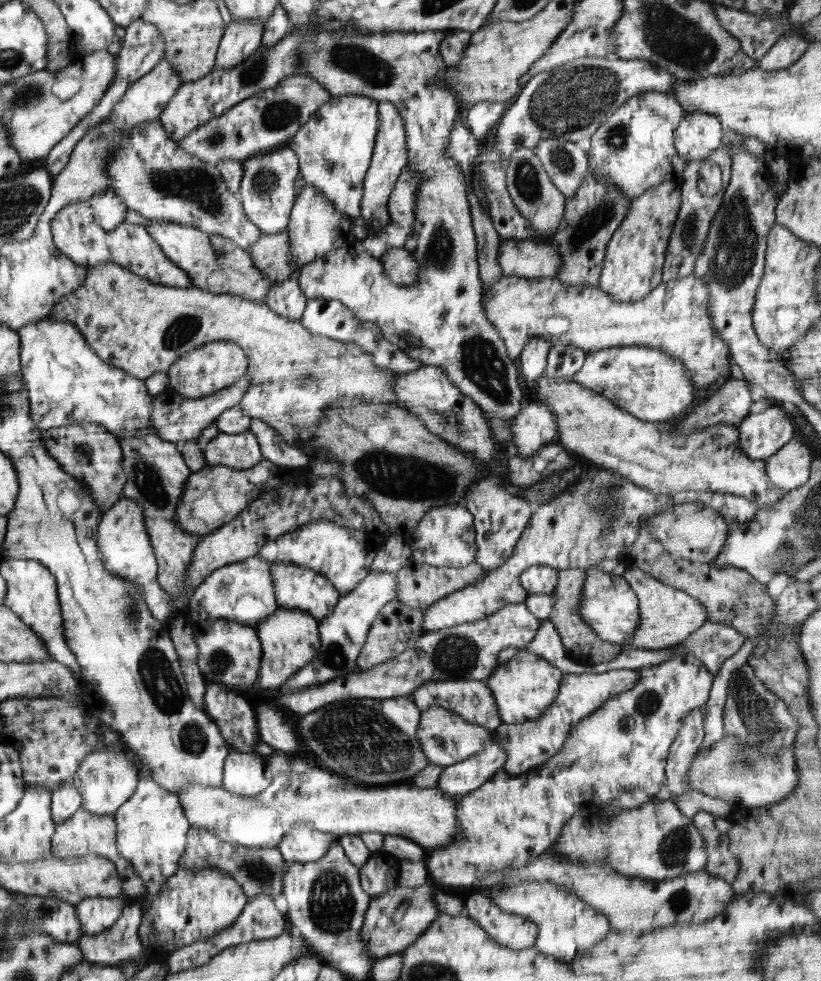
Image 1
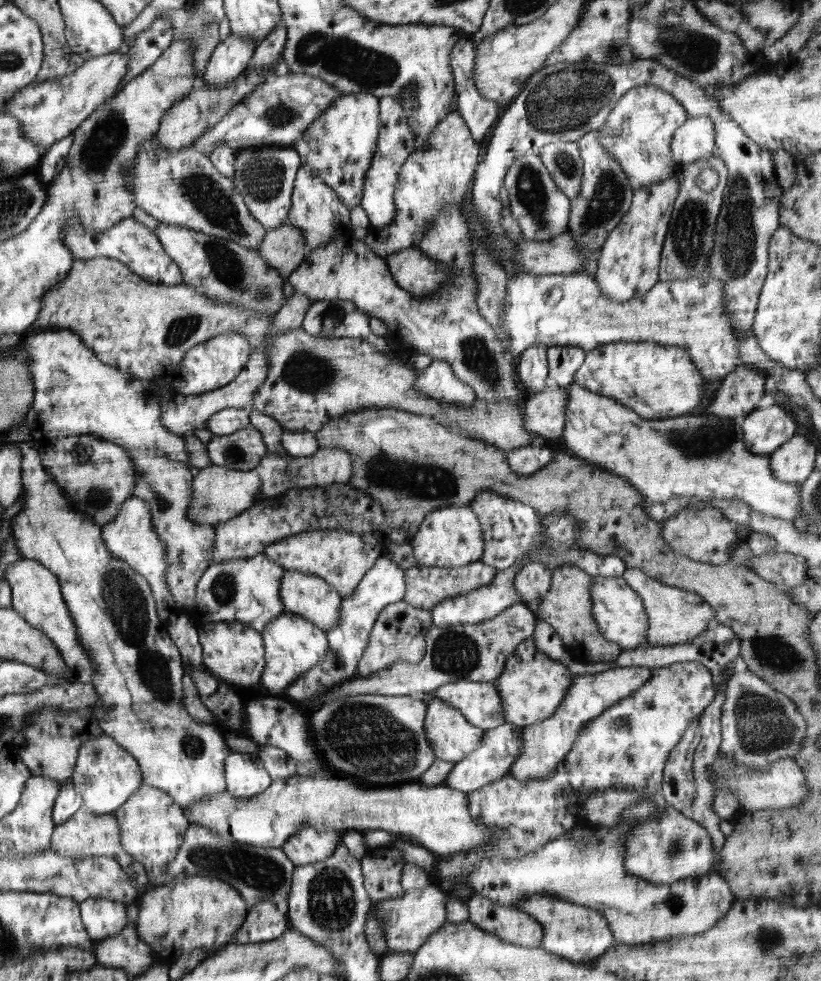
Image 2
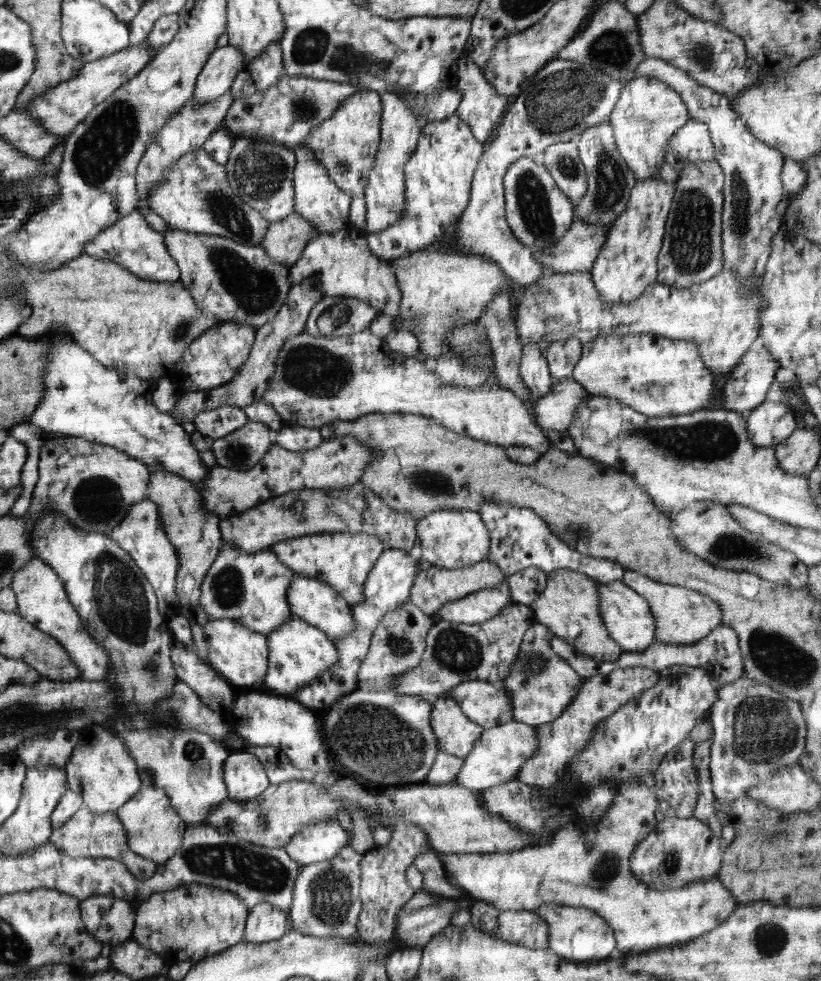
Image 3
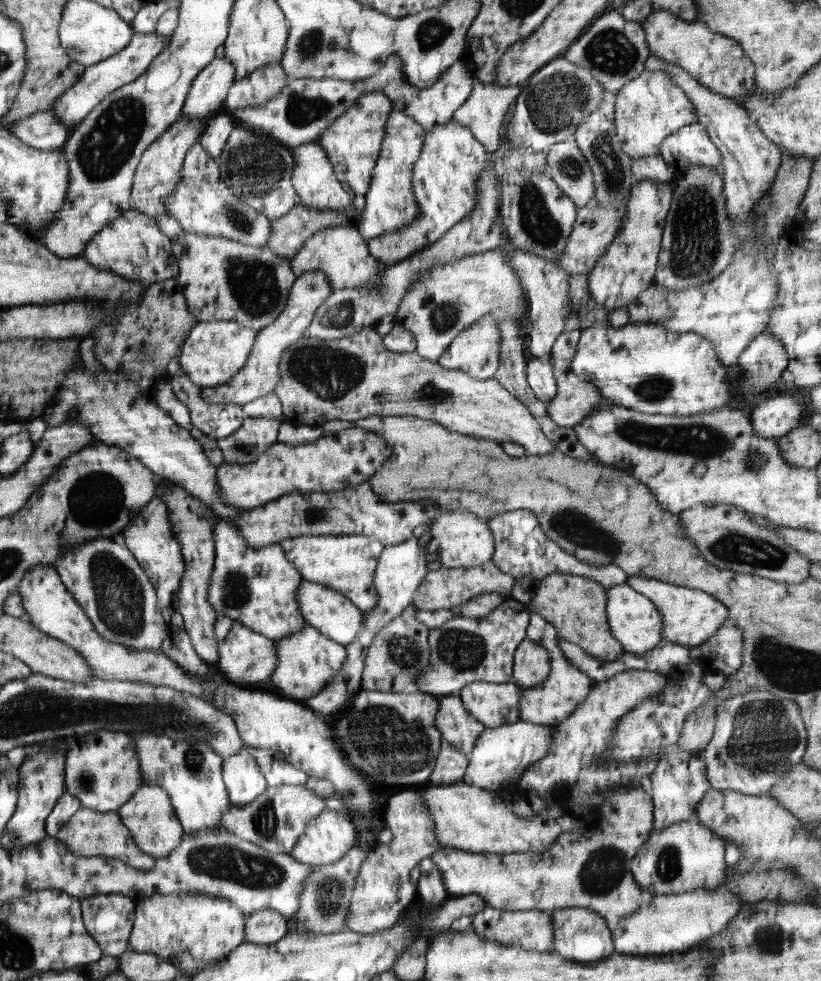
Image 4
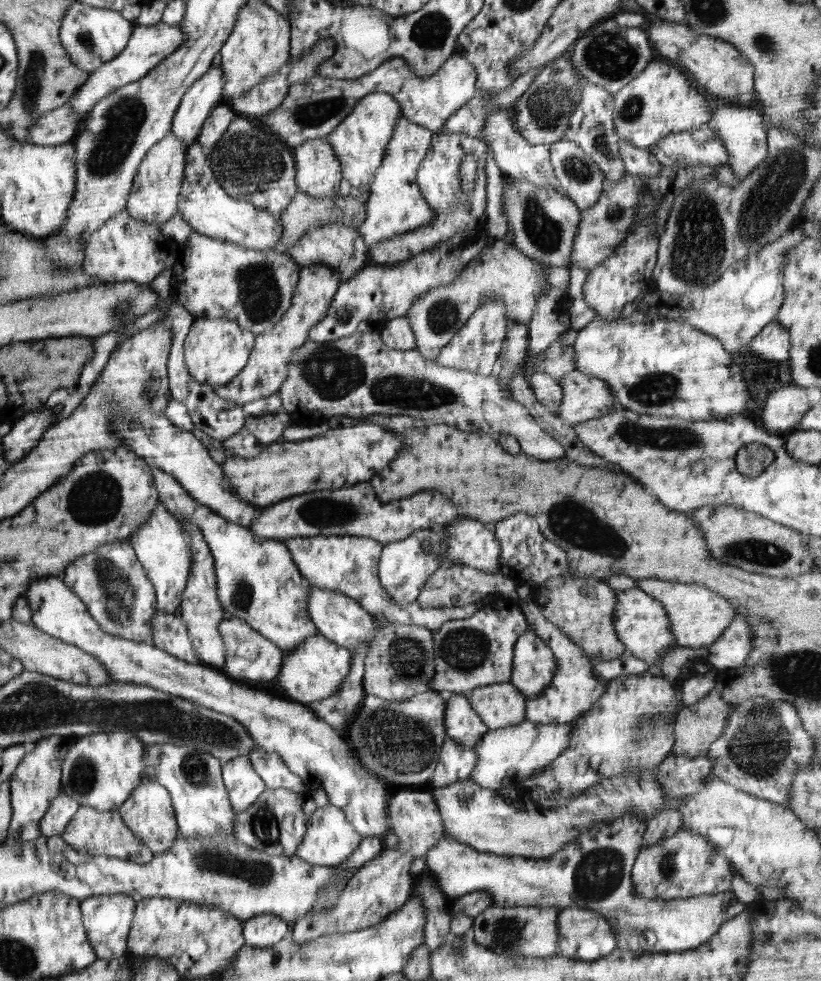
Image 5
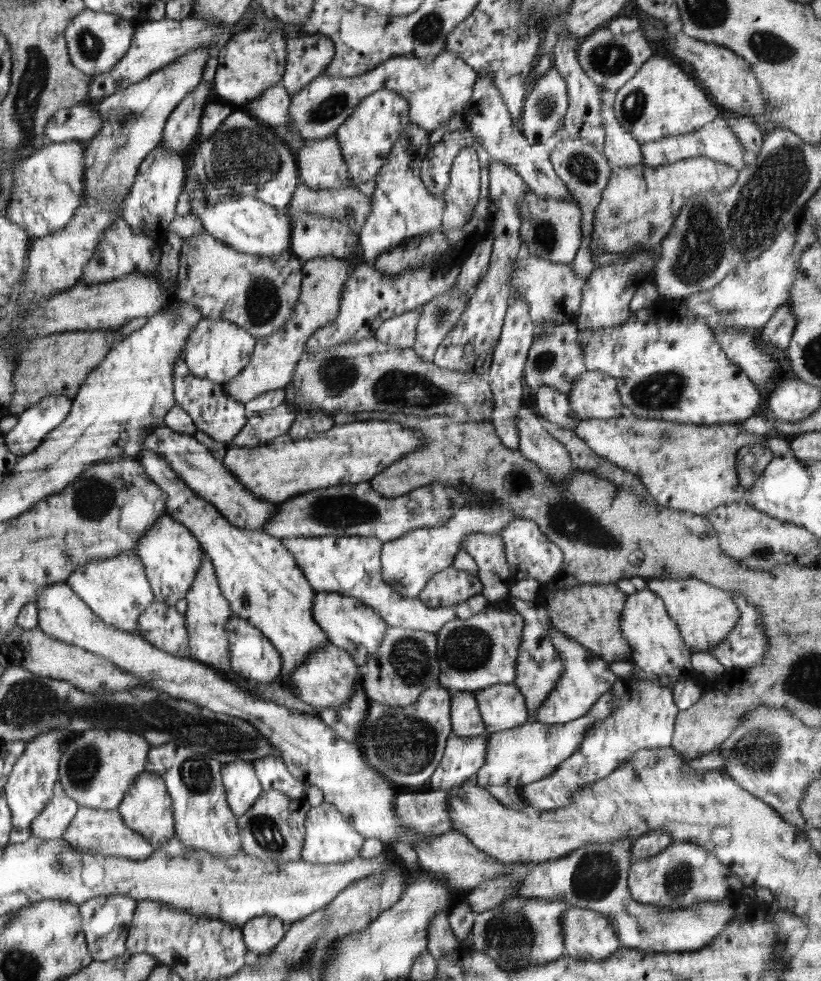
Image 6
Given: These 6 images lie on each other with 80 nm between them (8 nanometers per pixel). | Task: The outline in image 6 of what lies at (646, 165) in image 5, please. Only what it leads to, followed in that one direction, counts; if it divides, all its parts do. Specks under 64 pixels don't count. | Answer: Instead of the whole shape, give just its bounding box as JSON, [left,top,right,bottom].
[600,102,643,168]

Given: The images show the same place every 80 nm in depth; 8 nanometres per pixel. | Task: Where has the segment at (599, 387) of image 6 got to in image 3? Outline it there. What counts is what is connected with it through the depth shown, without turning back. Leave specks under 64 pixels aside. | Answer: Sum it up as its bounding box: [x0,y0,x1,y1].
[531,376,587,432]

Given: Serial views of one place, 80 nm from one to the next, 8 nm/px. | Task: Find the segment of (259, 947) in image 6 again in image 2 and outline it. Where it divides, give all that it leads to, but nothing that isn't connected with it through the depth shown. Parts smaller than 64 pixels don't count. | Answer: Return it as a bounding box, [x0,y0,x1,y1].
[227,902,289,943]

